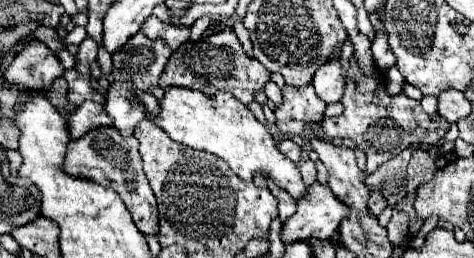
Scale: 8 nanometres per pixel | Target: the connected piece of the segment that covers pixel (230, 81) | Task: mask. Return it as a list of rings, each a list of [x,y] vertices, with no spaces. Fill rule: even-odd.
[[[222,30],[204,36],[200,42],[186,42],[184,46],[180,46],[162,72],[160,88],[178,84],[192,90],[204,90],[204,94],[214,94],[218,88],[222,88],[234,94],[240,102],[248,104],[254,100],[254,92],[264,88],[264,84],[268,82],[268,74],[270,72],[264,70],[260,62],[246,56],[234,30]]]

